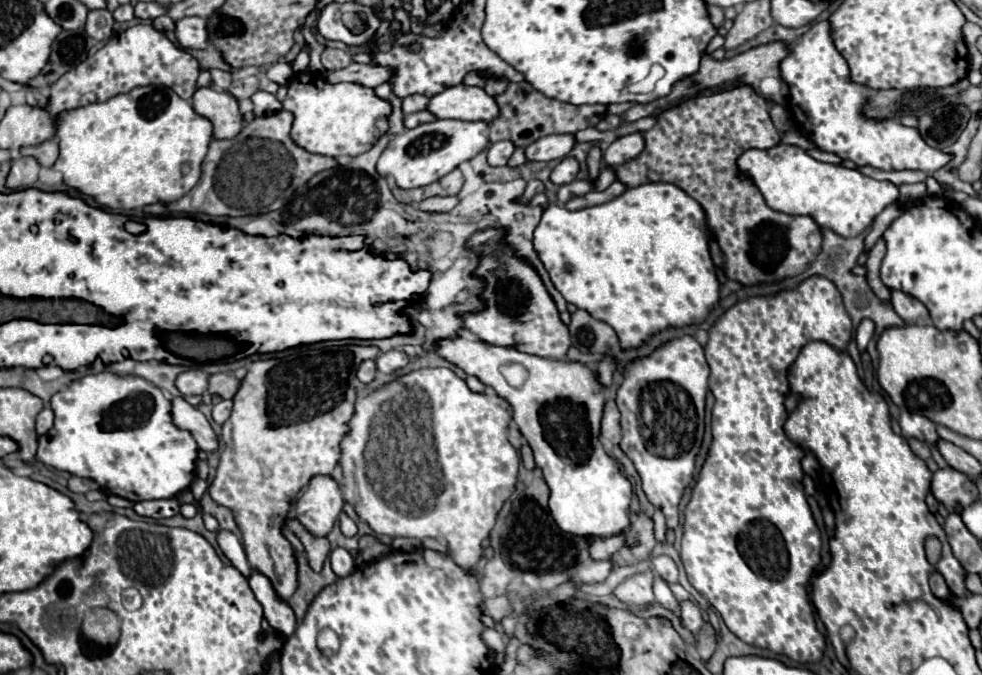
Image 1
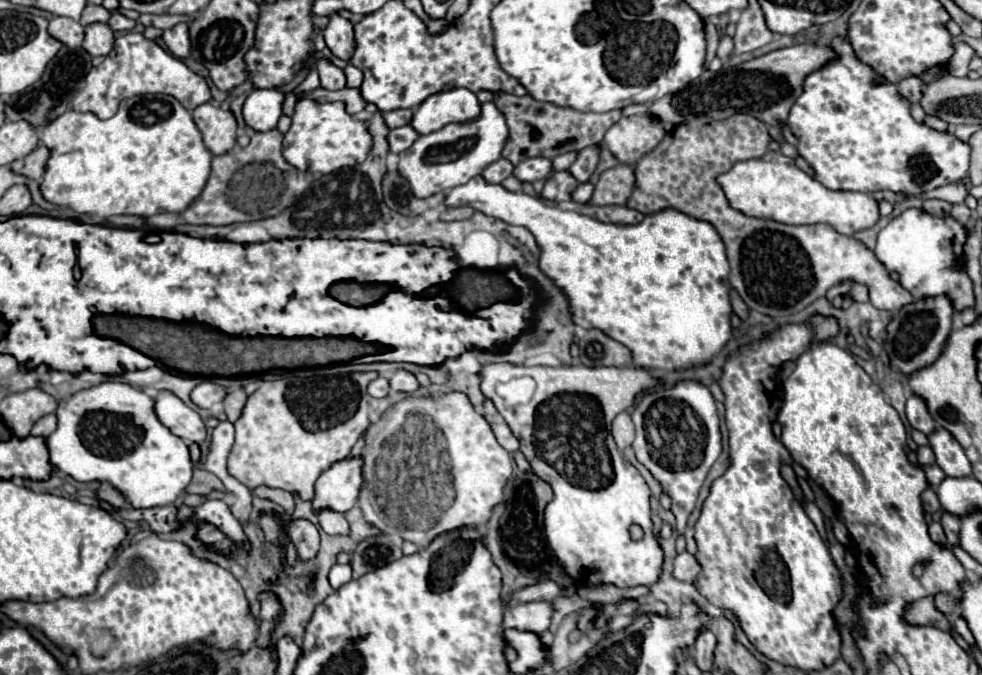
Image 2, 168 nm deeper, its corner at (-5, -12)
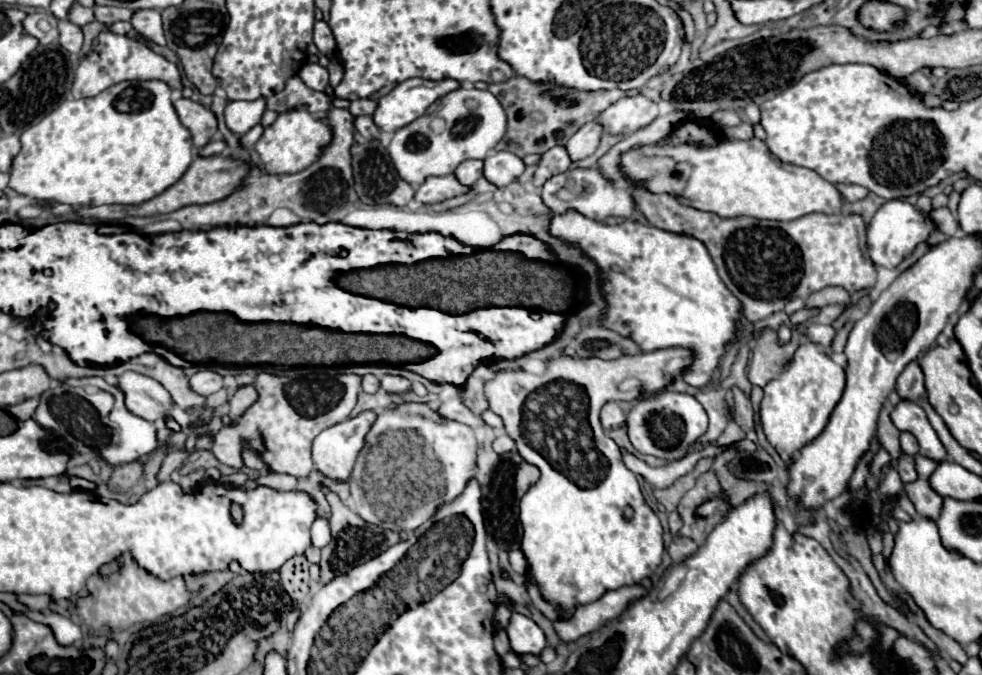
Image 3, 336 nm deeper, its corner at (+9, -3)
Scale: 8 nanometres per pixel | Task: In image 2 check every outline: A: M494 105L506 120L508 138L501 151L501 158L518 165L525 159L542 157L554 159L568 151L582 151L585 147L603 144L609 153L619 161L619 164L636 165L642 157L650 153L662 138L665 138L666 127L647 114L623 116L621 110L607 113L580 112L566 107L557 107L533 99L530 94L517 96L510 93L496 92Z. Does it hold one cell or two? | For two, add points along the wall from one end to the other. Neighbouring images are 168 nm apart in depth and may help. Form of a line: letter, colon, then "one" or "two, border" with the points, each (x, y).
A: two, border (623, 116), (603, 135), (602, 142)

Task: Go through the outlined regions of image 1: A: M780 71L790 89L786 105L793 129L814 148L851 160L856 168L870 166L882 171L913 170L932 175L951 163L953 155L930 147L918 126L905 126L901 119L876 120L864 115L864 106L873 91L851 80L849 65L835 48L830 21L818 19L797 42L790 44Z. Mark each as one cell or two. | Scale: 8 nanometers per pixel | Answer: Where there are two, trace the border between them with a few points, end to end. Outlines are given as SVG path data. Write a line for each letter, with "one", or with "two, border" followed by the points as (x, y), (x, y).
A: one

